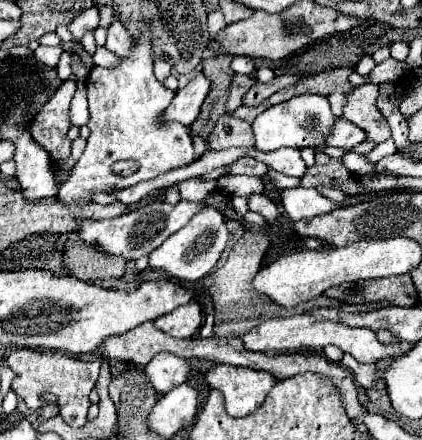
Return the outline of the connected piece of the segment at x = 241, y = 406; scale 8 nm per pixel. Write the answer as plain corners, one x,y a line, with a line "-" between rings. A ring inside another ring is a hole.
215,364
205,378
211,388
223,392
225,410
235,418
253,414
265,402
271,388
279,382
271,372
259,372
231,364

